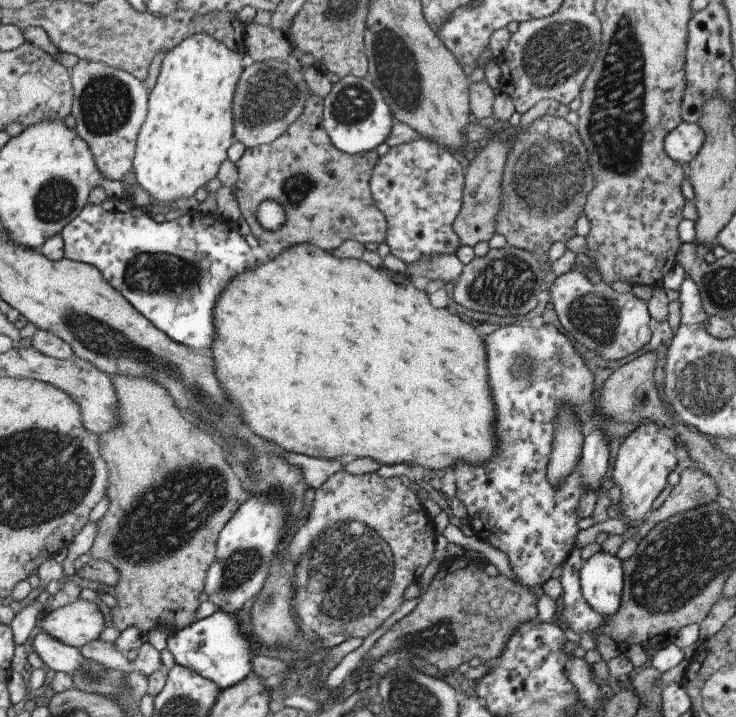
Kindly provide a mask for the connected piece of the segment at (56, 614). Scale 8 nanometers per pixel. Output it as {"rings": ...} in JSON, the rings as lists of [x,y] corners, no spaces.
{"rings":[[[78,598],[49,613],[42,612],[36,632],[42,631],[57,641],[80,649],[86,642],[98,639],[104,628],[100,610],[92,601]]]}

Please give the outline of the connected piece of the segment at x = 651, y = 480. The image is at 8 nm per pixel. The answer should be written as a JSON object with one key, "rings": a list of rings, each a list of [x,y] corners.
{"rings":[[[644,421],[622,442],[616,461],[612,464],[611,478],[621,490],[624,520],[638,520],[650,512],[652,502],[660,496],[667,484],[668,474],[678,469],[678,445],[675,435],[654,421]]]}

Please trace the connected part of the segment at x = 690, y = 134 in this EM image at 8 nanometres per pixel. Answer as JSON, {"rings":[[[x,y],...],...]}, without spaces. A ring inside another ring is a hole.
{"rings":[[[681,122],[665,138],[665,151],[676,162],[692,162],[704,142],[704,131],[698,123]]]}

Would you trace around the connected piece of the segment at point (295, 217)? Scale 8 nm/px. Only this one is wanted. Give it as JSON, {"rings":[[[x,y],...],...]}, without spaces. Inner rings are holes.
{"rings":[[[312,94],[306,101],[304,110],[284,134],[271,143],[247,148],[242,158],[235,164],[239,171],[237,187],[234,194],[238,195],[241,216],[248,222],[252,236],[256,238],[270,259],[281,250],[298,243],[308,243],[325,251],[334,251],[343,241],[355,239],[363,244],[385,240],[387,220],[378,208],[369,187],[372,169],[379,161],[376,151],[349,155],[342,153],[331,142],[329,134],[323,127],[323,98]],[[263,200],[279,200],[288,213],[286,224],[278,232],[264,230],[256,220],[256,207]]]}

